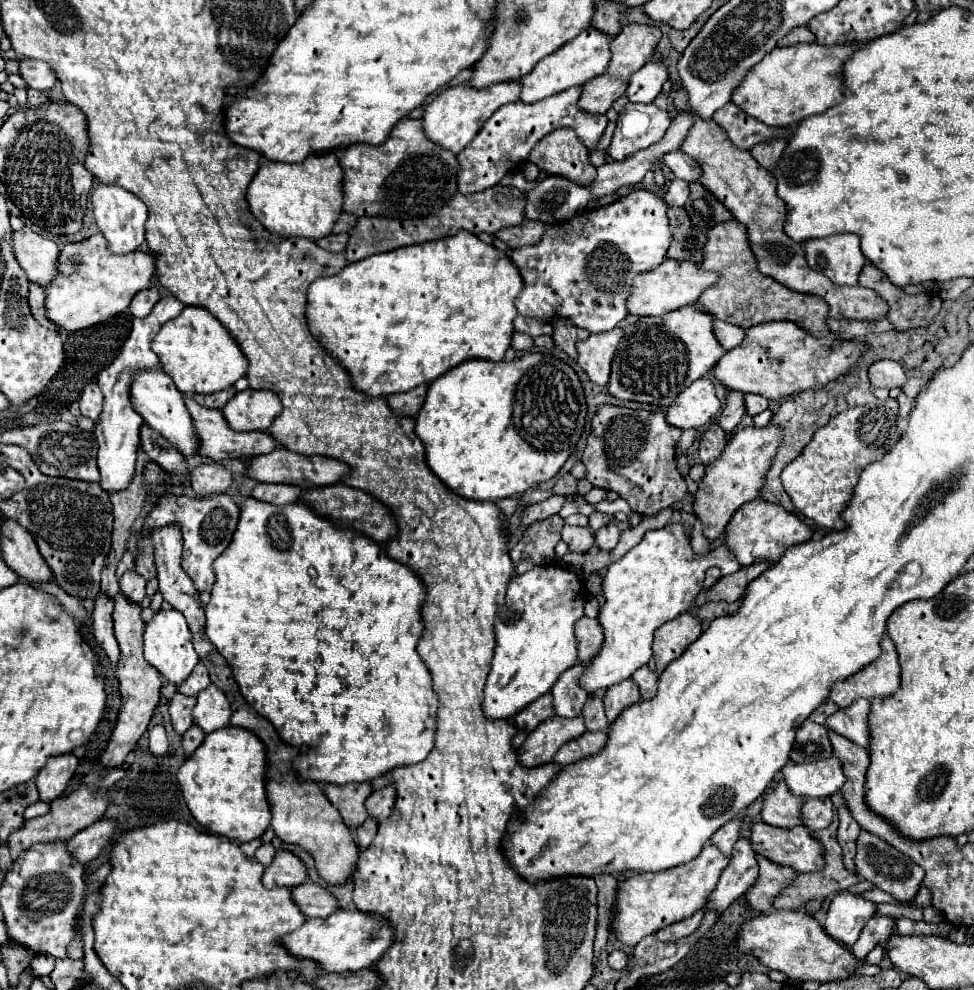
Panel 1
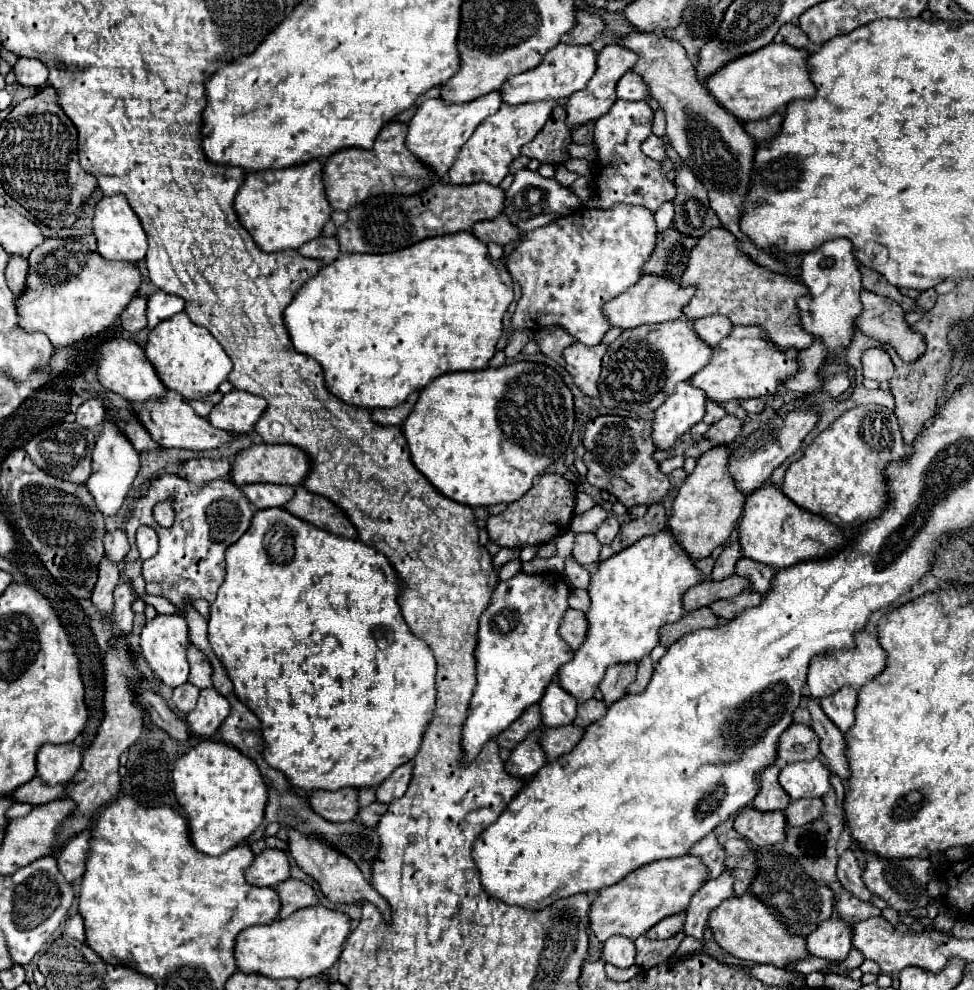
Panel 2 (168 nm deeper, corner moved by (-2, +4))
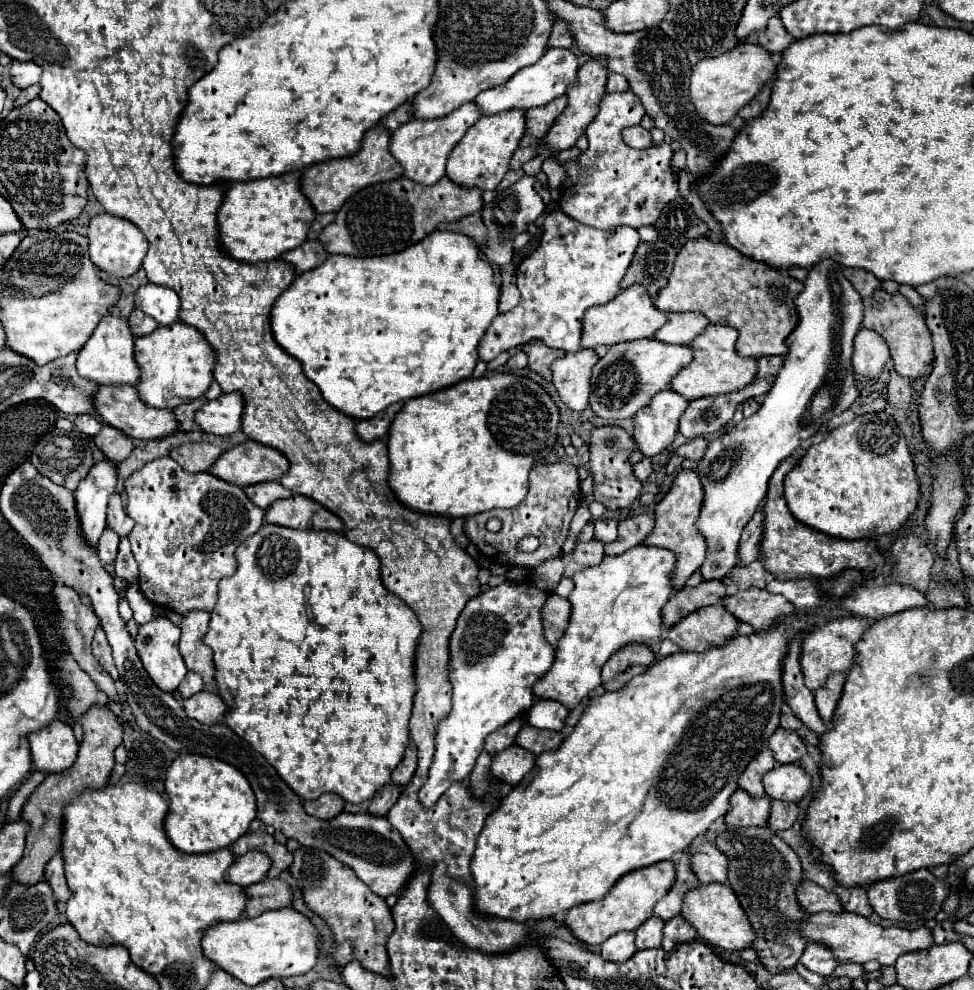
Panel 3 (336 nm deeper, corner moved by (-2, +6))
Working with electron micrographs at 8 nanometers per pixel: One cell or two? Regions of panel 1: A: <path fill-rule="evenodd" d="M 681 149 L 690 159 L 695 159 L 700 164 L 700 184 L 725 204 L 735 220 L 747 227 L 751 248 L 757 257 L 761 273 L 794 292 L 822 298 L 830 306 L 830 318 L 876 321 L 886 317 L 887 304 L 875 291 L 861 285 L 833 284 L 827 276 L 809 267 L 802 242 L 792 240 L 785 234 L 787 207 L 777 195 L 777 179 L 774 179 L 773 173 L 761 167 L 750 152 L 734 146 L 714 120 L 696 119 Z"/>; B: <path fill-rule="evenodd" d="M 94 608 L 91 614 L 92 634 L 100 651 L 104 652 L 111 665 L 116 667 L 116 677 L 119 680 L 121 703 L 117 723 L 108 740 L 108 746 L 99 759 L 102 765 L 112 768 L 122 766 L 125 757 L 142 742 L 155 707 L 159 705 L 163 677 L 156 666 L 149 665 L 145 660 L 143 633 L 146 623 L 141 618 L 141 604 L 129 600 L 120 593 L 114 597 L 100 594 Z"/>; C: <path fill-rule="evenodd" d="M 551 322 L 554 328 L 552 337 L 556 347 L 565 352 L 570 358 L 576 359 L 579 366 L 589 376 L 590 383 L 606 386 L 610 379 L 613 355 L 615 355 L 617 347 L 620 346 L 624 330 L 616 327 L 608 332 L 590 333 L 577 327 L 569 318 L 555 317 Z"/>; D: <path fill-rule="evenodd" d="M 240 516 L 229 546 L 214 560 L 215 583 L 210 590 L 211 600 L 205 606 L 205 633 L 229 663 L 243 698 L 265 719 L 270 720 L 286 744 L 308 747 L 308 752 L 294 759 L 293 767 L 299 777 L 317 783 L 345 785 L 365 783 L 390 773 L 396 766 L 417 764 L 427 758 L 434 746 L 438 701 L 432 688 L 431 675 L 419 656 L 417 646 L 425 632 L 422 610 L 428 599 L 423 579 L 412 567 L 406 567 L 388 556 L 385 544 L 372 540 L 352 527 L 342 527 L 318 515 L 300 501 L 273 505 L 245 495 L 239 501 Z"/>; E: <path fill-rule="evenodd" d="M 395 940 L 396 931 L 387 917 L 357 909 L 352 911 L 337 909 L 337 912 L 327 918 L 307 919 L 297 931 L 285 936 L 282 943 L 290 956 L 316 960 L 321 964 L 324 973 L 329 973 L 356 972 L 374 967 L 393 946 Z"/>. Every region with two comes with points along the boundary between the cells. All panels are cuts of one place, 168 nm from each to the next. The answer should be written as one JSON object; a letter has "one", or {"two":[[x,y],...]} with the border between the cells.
{"A":"one","B":{"two":[[112,597],[113,609],[111,616],[113,632],[120,649],[119,662],[116,667]]},"C":{"two":[[590,333],[575,345],[576,359]]},"D":"one","E":"one"}

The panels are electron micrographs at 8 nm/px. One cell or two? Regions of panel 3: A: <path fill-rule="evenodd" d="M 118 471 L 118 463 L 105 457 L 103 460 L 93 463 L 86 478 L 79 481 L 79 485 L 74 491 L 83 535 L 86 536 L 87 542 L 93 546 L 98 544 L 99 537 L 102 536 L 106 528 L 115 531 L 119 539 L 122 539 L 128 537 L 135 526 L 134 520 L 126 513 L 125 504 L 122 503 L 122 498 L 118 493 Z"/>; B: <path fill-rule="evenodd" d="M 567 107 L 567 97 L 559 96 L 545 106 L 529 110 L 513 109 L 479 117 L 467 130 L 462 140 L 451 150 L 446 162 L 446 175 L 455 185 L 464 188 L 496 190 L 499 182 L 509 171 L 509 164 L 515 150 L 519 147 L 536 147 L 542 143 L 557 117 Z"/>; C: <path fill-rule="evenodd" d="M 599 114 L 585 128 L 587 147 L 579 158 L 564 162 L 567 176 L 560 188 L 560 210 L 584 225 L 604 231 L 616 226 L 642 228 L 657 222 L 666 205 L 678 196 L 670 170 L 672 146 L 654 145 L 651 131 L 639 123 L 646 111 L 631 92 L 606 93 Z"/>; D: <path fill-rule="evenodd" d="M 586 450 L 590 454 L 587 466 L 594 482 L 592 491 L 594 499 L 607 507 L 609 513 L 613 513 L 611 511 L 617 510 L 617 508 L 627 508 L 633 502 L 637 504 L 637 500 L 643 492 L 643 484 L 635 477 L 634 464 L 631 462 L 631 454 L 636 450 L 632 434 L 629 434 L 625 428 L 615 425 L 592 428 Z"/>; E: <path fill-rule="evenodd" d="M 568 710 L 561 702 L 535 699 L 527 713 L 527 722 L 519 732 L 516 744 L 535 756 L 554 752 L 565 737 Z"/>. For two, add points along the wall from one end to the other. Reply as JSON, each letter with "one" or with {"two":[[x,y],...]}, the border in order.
{"A":{"two":[[117,493],[108,500],[105,513],[106,527]]},"B":{"two":[[526,111],[525,131],[519,140],[520,146]]},"C":{"two":[[638,125],[628,126],[621,133],[622,139],[631,147],[639,149],[653,145]]},"D":"one","E":{"two":[[526,722],[534,727],[562,731]]}}

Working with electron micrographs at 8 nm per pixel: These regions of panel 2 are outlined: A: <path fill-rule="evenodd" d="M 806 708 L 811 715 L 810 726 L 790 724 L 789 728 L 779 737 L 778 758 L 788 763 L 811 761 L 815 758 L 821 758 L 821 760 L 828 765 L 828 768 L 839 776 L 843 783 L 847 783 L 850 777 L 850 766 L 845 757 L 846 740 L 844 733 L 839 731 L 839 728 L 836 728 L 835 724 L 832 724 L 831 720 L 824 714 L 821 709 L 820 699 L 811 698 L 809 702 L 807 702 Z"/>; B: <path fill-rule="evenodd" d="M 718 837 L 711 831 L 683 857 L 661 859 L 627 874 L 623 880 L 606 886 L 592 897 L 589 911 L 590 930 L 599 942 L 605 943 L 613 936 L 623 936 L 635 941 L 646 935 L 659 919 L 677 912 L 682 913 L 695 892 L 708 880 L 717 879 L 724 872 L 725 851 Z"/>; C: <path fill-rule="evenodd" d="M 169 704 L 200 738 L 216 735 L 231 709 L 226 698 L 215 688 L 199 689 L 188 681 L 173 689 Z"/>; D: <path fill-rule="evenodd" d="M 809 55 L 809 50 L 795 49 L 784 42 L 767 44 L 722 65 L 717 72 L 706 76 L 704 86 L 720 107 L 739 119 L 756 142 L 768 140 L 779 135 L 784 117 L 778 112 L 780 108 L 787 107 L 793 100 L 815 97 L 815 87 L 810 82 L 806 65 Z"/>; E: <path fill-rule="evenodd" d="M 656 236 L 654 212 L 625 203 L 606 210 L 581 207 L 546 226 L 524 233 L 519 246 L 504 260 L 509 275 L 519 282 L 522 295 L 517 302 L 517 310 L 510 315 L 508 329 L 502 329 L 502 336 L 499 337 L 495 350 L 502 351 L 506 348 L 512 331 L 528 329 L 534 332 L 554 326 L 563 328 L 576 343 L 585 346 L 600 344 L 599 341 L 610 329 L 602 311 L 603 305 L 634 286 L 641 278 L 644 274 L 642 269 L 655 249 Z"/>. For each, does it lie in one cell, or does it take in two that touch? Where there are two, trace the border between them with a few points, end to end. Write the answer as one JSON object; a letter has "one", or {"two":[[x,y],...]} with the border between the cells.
{"A":{"two":[[810,726],[818,737],[820,757]]},"B":{"two":[[688,853],[691,853],[706,868],[706,877],[708,879]]},"C":{"two":[[200,689],[194,707],[183,716]]},"D":{"two":[[777,111],[761,119],[744,121],[742,123]]},"E":"one"}

